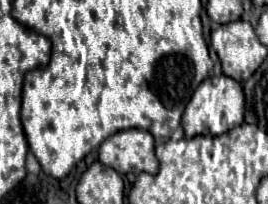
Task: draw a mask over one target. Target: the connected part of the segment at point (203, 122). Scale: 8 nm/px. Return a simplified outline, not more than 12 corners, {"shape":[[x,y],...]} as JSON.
{"shape":[[207,77],[183,113],[185,135],[243,123],[239,81]]}

